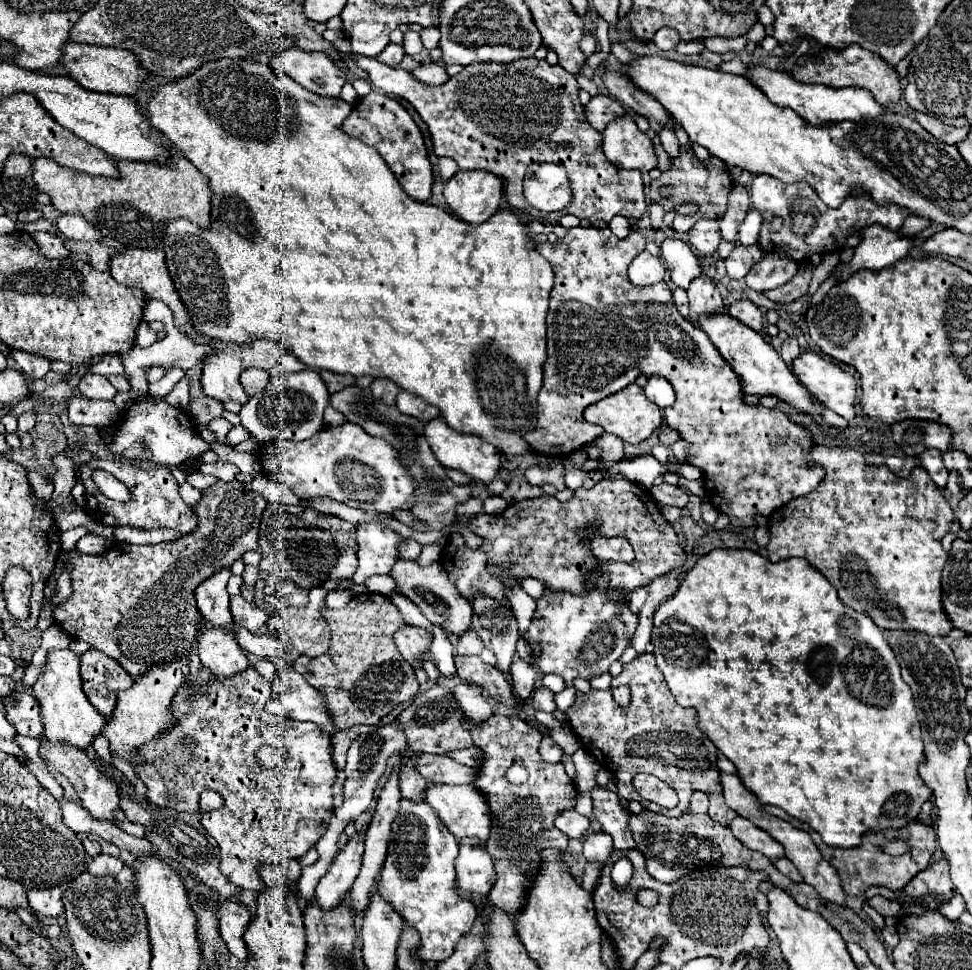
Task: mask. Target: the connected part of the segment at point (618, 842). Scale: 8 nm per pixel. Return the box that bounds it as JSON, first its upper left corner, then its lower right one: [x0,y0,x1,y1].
[591,785,635,851]

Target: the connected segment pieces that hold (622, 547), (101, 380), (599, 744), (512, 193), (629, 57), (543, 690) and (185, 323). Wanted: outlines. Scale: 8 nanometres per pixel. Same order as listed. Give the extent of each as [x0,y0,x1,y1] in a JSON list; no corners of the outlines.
[[585,535,635,563],[79,373,117,399],[567,653,737,825],[351,53,645,224],[611,44,635,65],[531,685,555,713],[109,249,193,335]]

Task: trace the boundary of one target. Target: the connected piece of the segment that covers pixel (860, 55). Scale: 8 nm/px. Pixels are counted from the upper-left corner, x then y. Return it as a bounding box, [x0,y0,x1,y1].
[791,43,901,105]

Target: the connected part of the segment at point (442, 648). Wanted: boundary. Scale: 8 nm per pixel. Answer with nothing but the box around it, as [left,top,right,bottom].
[429,627,457,677]

